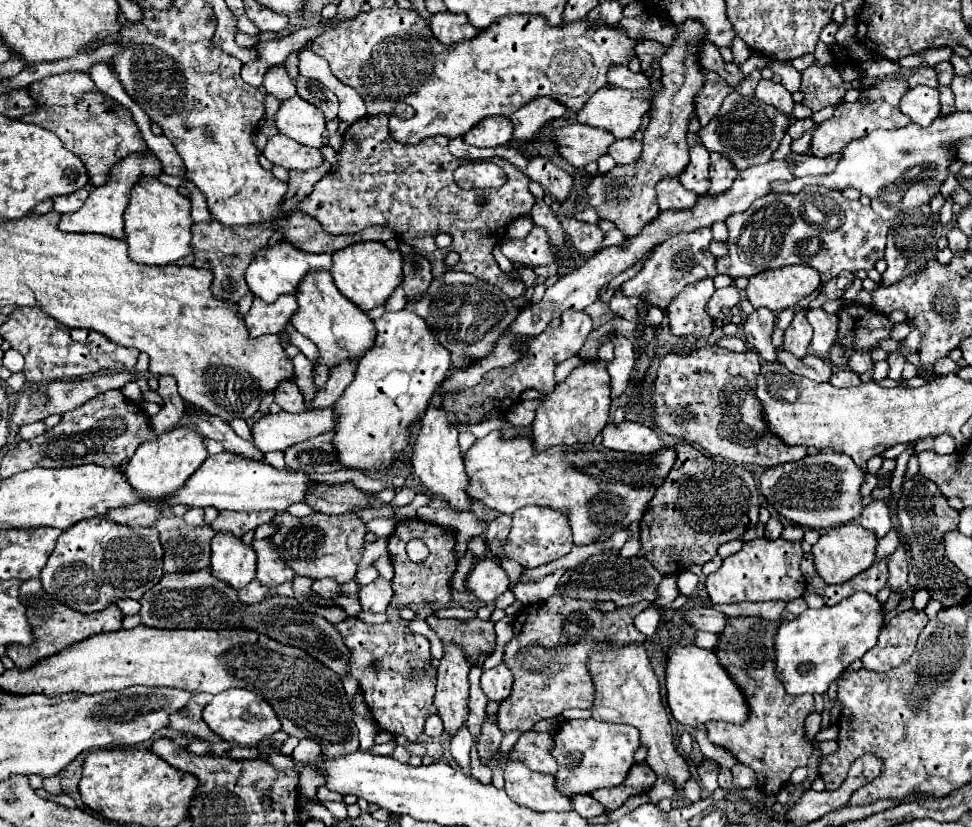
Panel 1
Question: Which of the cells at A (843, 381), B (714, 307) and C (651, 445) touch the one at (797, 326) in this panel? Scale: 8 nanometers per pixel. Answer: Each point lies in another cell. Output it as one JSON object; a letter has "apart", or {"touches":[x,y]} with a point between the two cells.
{"A":"apart","B":"apart","C":"apart"}

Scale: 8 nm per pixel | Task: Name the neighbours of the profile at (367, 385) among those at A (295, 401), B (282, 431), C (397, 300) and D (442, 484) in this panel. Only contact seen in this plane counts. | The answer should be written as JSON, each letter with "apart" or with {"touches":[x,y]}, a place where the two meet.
{"A":"apart","B":{"touches":[336,419]},"C":{"touches":[396,310]},"D":{"touches":[422,413]}}

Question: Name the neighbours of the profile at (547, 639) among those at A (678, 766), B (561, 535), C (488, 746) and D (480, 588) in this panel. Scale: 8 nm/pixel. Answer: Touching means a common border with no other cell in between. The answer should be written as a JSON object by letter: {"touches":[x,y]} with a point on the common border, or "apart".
{"A":{"touches":[590,653]},"B":"apart","C":{"touches":[497,726]},"D":"apart"}

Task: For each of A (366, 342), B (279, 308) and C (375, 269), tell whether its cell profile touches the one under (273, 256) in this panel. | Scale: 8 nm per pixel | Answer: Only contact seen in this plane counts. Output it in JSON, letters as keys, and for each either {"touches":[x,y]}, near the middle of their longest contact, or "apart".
{"A":{"touches":[306,275]},"B":{"touches":[276,299]},"C":{"touches":[332,262]}}

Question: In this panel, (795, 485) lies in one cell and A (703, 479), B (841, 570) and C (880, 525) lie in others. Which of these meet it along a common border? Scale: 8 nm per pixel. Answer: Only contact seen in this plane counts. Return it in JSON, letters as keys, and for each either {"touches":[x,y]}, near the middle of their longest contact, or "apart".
{"A":{"touches":[758,488]},"B":{"touches":[839,525]},"C":{"touches":[860,513]}}

